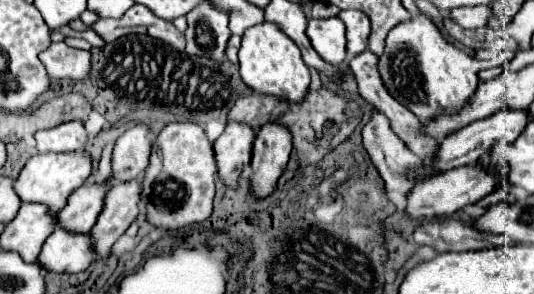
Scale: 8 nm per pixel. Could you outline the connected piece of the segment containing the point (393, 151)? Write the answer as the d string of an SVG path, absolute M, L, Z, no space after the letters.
M372 109L370 121L362 127L364 149L368 151L374 167L386 183L386 191L402 191L408 193L416 179L406 179L404 171L408 167L418 167L420 159L404 147L404 141L398 135L392 135L392 127L388 127L388 119Z

